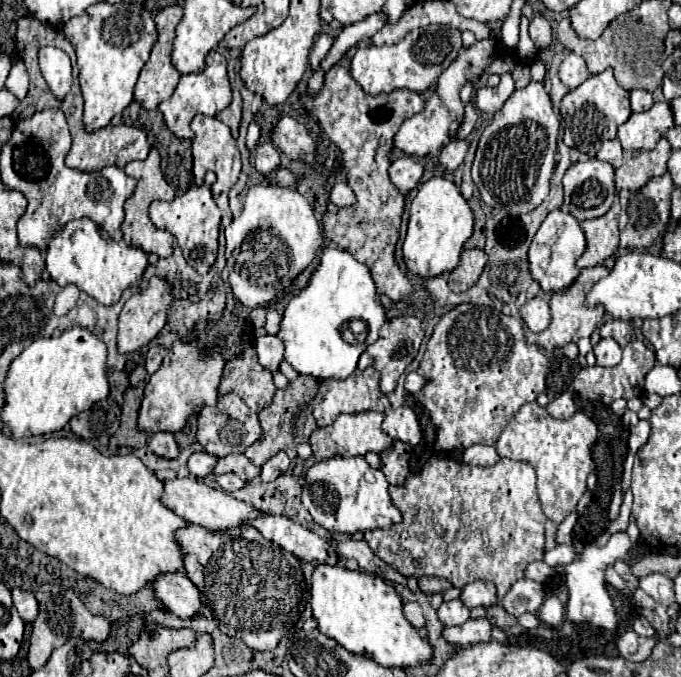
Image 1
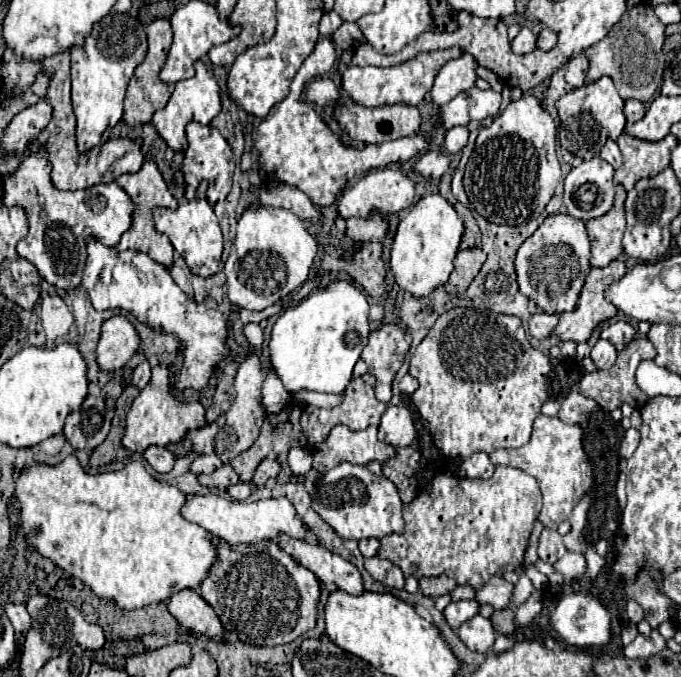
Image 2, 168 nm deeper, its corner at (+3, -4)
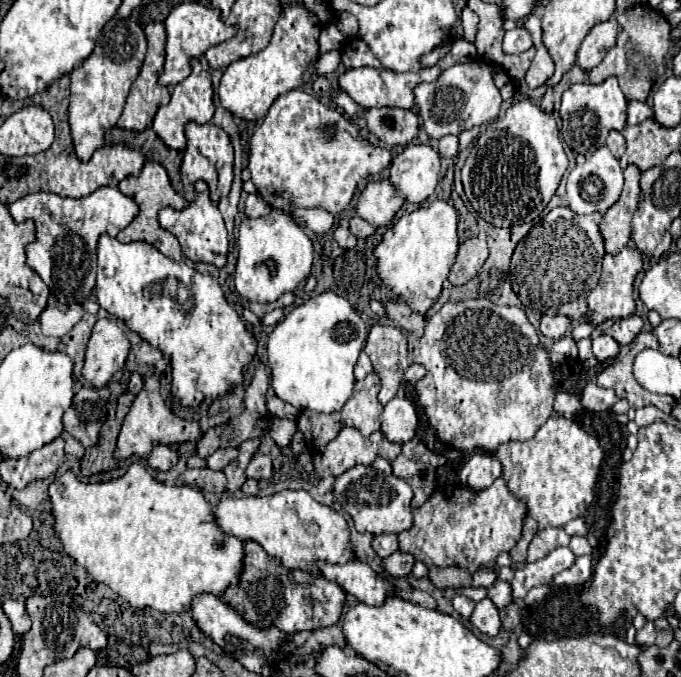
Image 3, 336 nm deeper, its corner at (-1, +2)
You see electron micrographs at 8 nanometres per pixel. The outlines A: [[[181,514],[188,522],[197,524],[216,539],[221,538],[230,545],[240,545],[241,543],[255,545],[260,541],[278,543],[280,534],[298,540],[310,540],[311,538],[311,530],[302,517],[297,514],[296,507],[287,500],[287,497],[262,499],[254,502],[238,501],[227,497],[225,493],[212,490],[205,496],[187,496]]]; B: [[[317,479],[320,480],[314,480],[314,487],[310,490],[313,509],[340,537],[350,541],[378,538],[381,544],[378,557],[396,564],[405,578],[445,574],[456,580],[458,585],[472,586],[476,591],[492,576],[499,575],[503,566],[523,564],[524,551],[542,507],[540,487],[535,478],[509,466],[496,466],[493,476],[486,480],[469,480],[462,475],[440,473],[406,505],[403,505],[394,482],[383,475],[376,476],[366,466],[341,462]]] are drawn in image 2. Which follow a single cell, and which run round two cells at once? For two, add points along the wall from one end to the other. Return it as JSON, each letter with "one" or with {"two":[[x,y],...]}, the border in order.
{"A":"one","B":{"two":[[403,505],[403,531],[401,533],[389,533],[379,539]]}}

